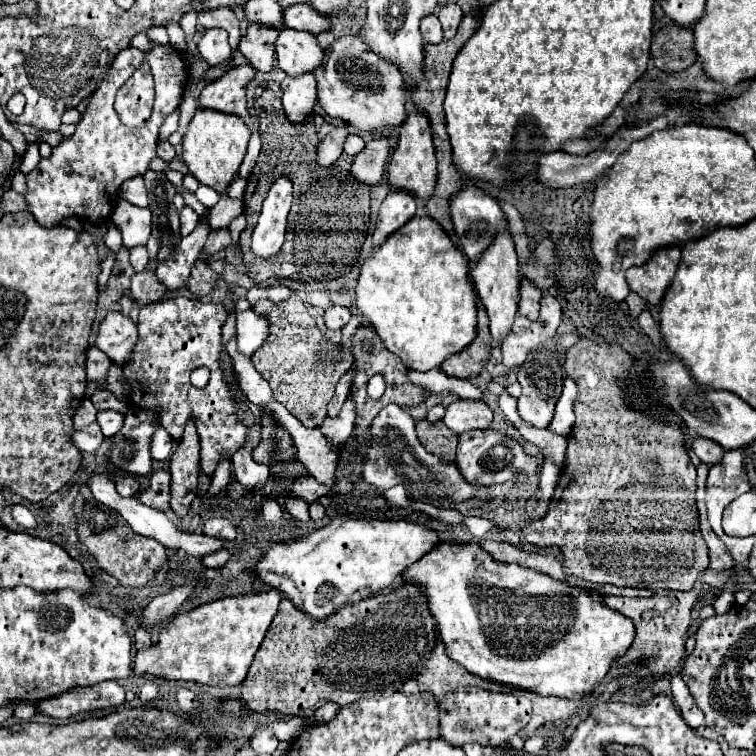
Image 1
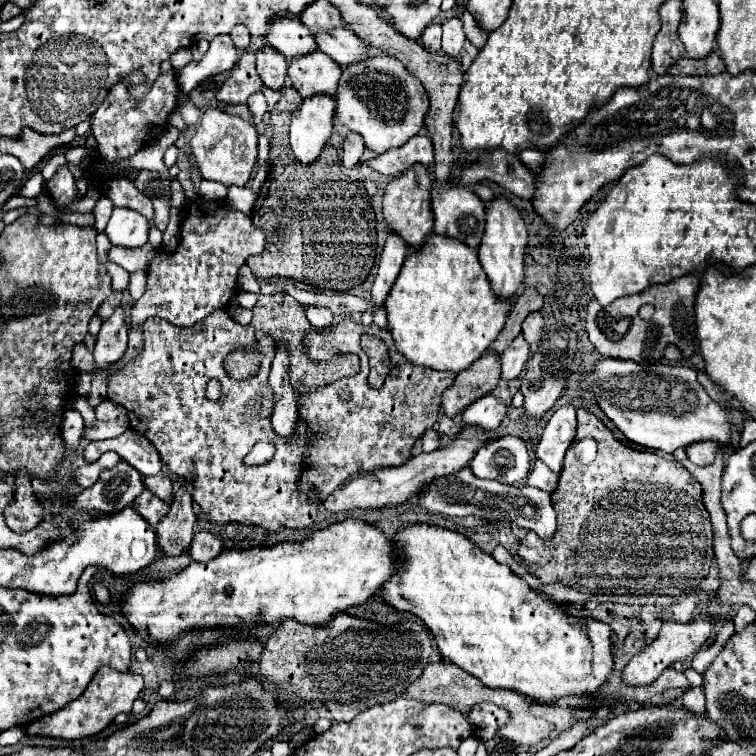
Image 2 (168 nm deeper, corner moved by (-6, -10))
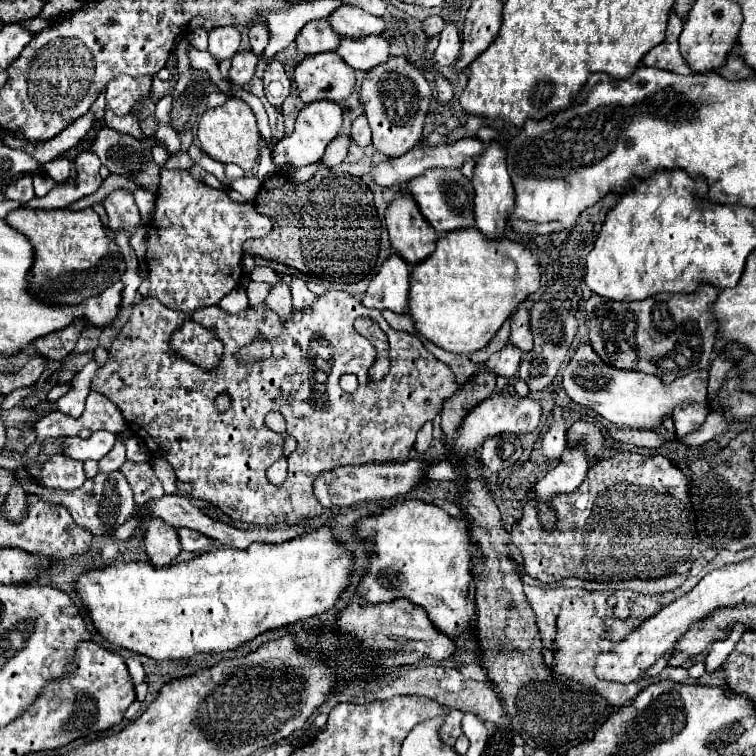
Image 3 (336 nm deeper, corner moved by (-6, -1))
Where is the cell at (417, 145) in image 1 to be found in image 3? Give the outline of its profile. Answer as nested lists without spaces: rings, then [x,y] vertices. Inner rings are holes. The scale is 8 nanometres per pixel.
[[[398,191],[384,217],[390,243],[394,251],[404,257],[404,261],[414,265],[432,253],[438,235],[434,227],[424,219],[418,203],[410,193]]]

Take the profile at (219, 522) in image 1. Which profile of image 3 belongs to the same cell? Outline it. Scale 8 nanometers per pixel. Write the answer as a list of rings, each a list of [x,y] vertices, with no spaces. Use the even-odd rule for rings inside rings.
[[[178,529],[178,535],[180,535],[180,543],[182,543],[184,551],[202,553],[204,549],[208,549],[212,545],[210,537],[202,535],[202,533],[196,533],[192,529]]]

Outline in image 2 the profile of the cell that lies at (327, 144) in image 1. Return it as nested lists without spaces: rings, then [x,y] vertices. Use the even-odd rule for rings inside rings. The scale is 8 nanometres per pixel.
[[[350,132],[344,140],[344,146],[342,146],[342,164],[348,168],[356,166],[362,158],[364,150],[366,150],[366,146],[364,146],[364,140],[360,138],[360,134]]]

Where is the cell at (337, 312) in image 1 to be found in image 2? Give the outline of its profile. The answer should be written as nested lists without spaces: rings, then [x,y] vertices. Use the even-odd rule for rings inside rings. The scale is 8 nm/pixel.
[[[308,306],[306,308],[306,318],[316,328],[324,328],[324,326],[334,326],[336,324],[336,318],[332,316],[332,312],[328,308],[320,308],[320,306]]]

